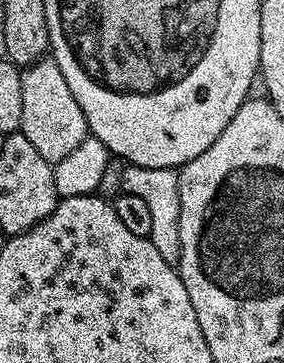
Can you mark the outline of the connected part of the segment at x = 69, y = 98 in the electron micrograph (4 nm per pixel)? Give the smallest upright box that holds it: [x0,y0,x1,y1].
[20,58,89,166]

